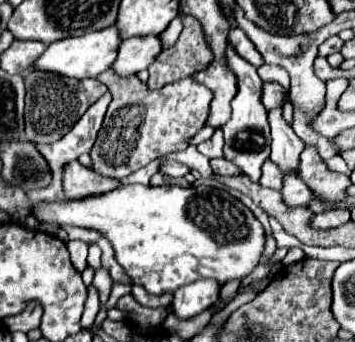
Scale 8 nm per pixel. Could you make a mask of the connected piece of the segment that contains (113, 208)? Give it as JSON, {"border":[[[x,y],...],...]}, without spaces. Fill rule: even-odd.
{"border":[[[120,184],[118,188],[98,194],[86,196],[80,200],[64,200],[64,202],[38,202],[32,204],[30,214],[42,224],[54,226],[80,226],[98,230],[106,236],[114,248],[118,264],[124,268],[132,284],[144,286],[150,294],[174,294],[180,286],[196,282],[198,278],[212,278],[220,286],[230,280],[242,280],[252,274],[258,266],[266,234],[262,224],[256,220],[250,208],[242,206],[238,198],[230,196],[224,190],[212,186],[144,186],[144,184]]]}

